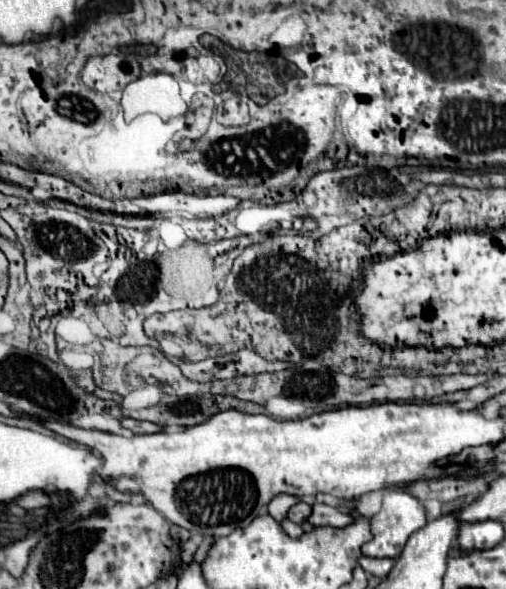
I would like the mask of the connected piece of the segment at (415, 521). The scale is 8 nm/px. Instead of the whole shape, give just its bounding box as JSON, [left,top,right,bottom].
[362,489,426,557]

